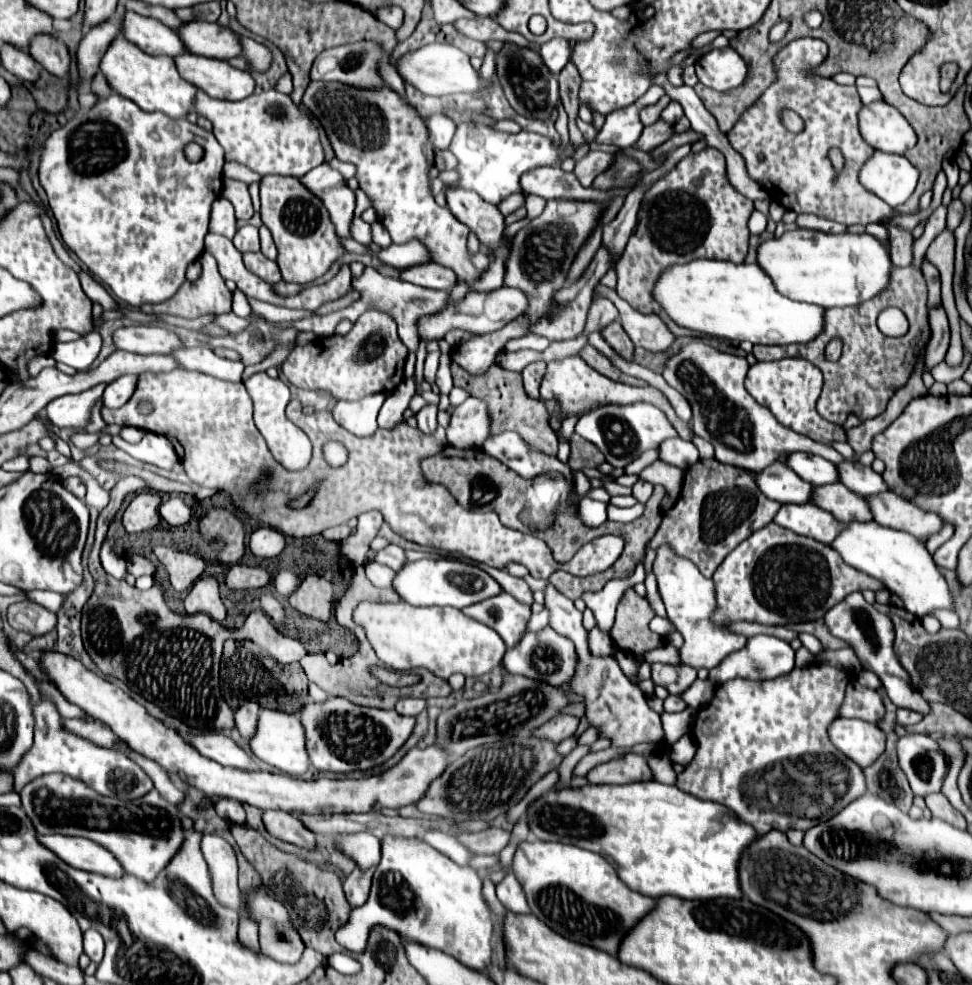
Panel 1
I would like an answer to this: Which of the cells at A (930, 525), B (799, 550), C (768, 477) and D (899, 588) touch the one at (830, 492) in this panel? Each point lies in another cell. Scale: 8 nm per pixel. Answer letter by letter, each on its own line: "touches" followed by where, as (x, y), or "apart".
A: touches (868, 508)
B: apart
C: touches (810, 493)
D: touches (859, 520)

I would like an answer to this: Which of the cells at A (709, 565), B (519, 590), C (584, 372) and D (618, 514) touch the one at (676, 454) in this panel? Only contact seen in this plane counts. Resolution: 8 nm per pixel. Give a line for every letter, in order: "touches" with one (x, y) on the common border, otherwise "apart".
A: touches (693, 464)
B: apart
C: touches (683, 438)
D: apart

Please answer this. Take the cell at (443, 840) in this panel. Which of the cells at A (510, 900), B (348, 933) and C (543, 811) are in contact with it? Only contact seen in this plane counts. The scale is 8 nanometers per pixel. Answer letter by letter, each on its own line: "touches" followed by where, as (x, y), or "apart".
A: apart
B: touches (443, 853)
C: apart

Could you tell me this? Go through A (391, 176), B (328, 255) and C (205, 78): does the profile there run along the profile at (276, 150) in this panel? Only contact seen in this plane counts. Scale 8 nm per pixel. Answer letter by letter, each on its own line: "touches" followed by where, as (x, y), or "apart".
A: touches (308, 113)
B: touches (281, 175)
C: touches (224, 99)

